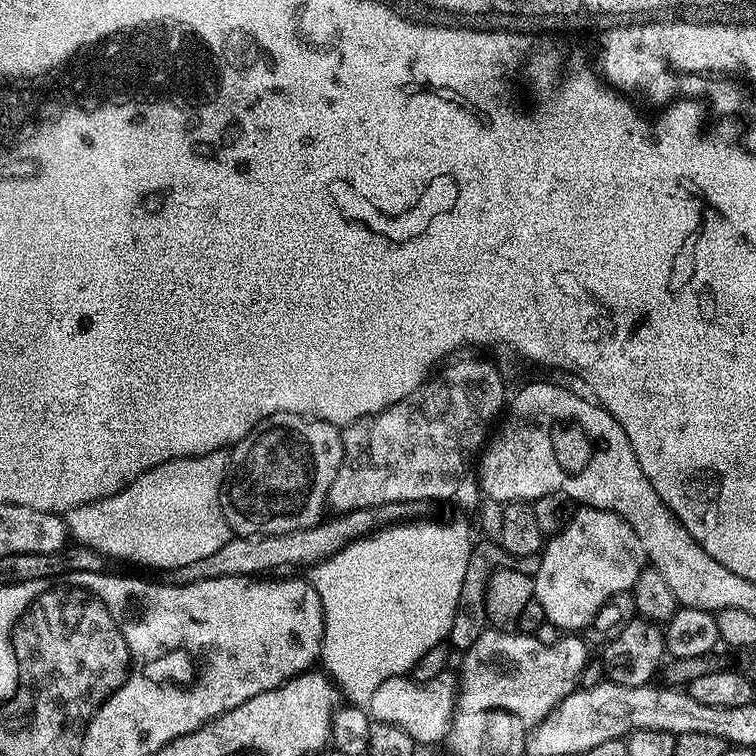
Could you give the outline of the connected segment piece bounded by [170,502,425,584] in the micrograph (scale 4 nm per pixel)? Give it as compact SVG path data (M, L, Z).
M409 502L406 504L383 504L377 508L359 508L353 512L333 515L333 520L328 518L321 519L320 523L314 528L303 528L302 530L294 530L286 534L278 534L277 536L236 536L230 538L226 542L226 546L222 546L222 550L214 550L214 554L209 554L206 558L198 558L198 562L190 562L181 568L171 569L170 580L174 584L193 584L194 582L202 582L210 578L230 578L231 576L255 577L257 574L268 574L271 568L284 568L287 564L308 564L307 566L315 566L322 560L329 560L335 552L341 552L344 547L351 544L353 540L363 540L365 536L371 536L377 530L385 528L394 528L400 524L407 524L415 521L424 512L425 505L420 502Z

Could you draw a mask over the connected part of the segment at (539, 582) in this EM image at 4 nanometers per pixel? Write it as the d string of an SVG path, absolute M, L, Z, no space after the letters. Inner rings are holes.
M577 507L572 520L563 525L565 528L555 533L543 545L540 556L540 569L535 574L535 600L542 602L544 619L549 625L557 624L560 630L584 630L593 623L599 608L619 592L631 590L636 584L638 574L646 567L646 557L638 534L618 514L601 508Z

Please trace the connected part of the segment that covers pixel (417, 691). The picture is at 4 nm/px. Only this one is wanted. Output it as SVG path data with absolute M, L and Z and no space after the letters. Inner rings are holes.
M443 675L436 680L420 684L408 676L386 678L386 682L382 682L378 690L374 690L374 698L370 698L366 705L367 711L377 724L393 724L406 730L406 734L410 734L410 738L415 740L417 745L436 744L439 740L441 743L451 724L457 693L454 684L448 679L447 675Z

